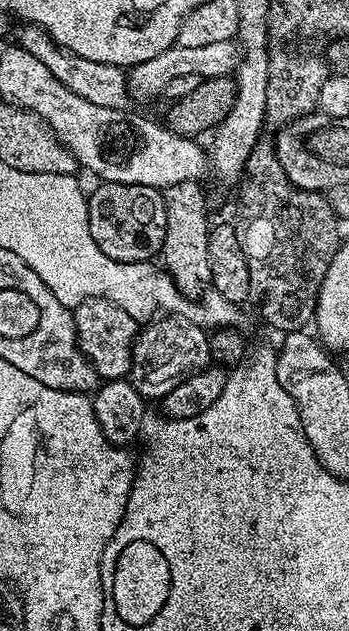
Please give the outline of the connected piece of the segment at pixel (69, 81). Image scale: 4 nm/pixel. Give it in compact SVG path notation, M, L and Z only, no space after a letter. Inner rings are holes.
M33 25L19 26L16 42L18 46L28 49L32 57L44 61L48 69L52 69L52 77L64 85L64 89L72 89L76 97L84 97L84 101L92 101L92 105L100 105L108 109L123 110L127 106L128 100L128 79L123 68L116 65L108 65L100 61L88 61L88 57L80 57L75 51L65 51L50 40L50 34L43 27Z

